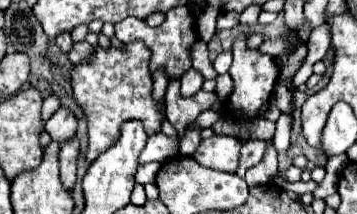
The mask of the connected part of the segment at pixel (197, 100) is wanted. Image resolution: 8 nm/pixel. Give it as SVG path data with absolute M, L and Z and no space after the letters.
M171 78L165 94L167 102L165 116L171 122L171 126L175 126L177 134L183 136L187 126L193 124L201 112L211 109L217 100L219 99L216 92L207 92L203 89L190 98L183 98L179 94L179 78Z

